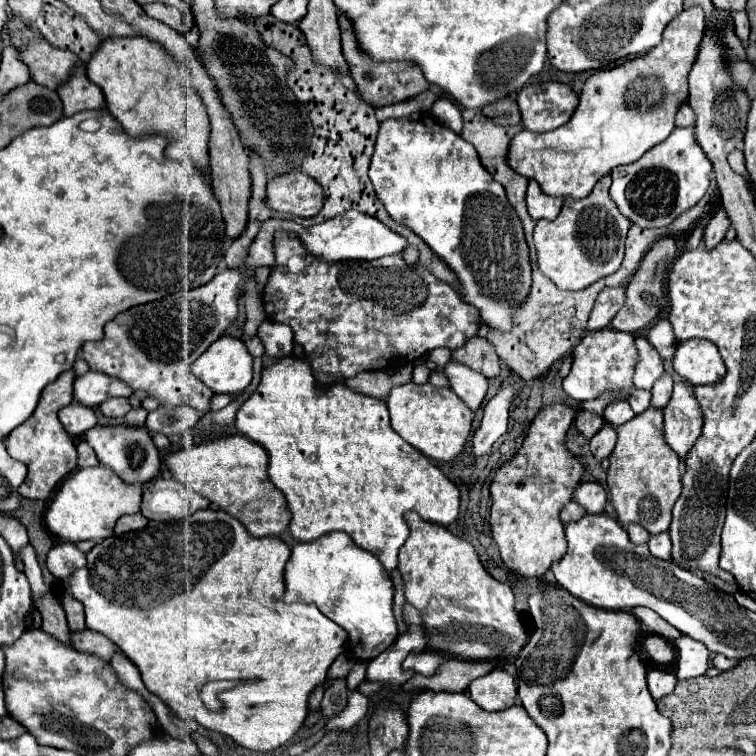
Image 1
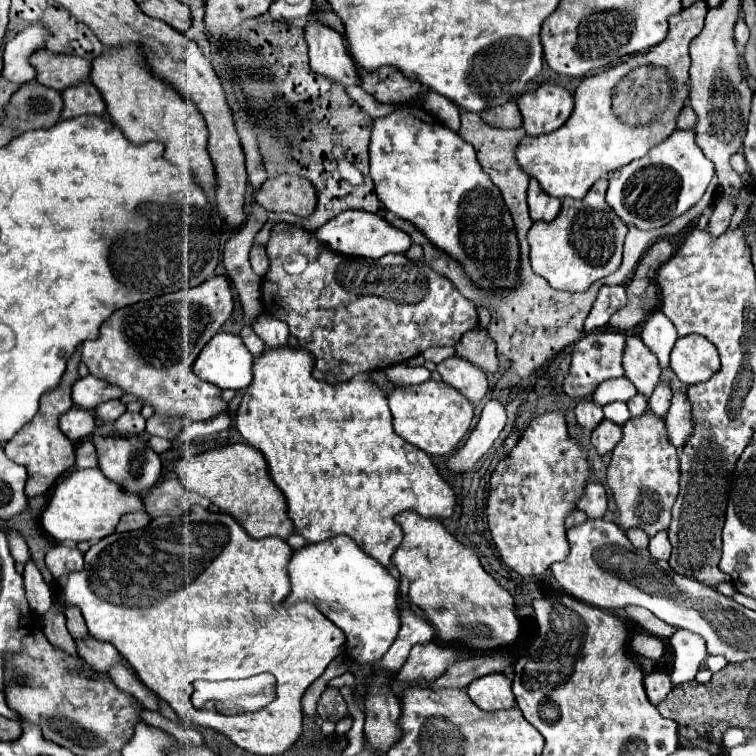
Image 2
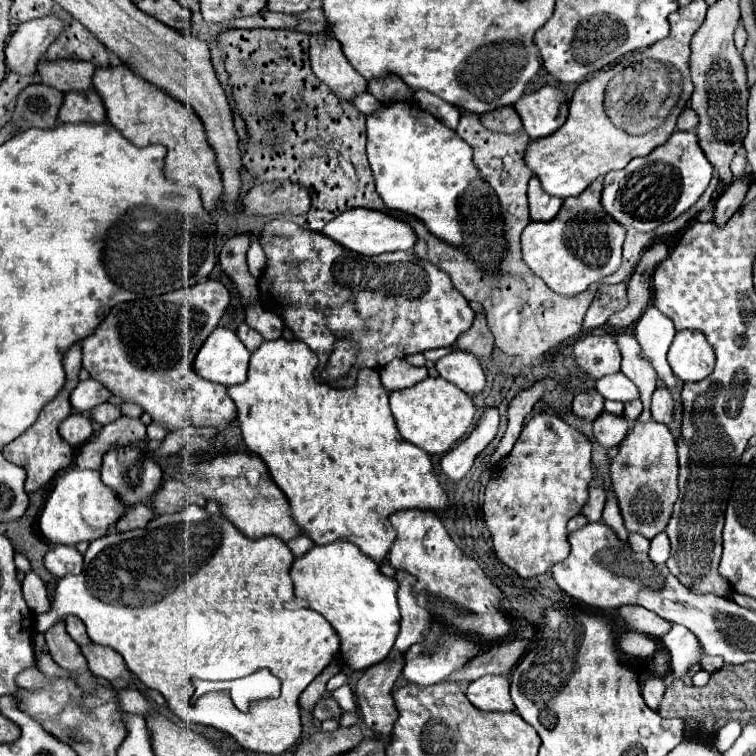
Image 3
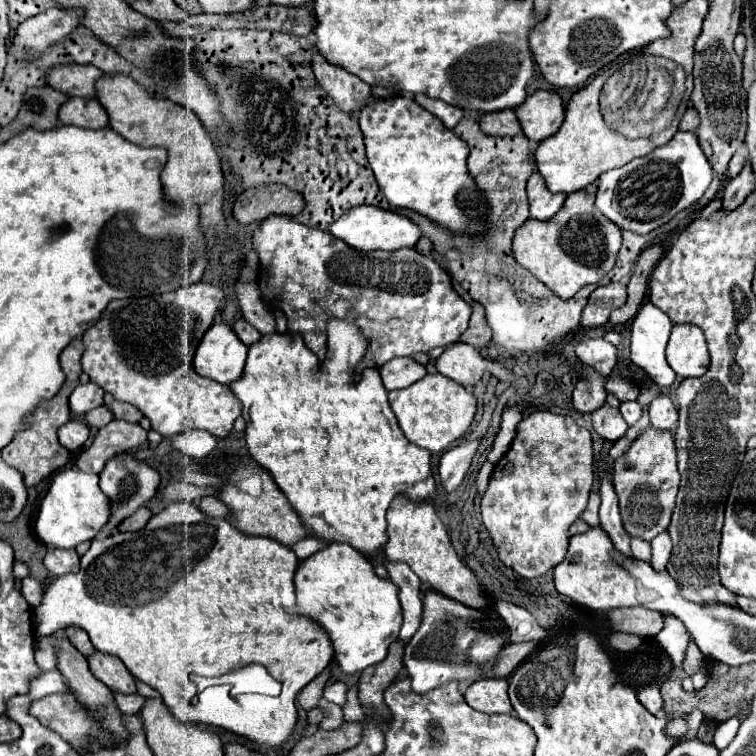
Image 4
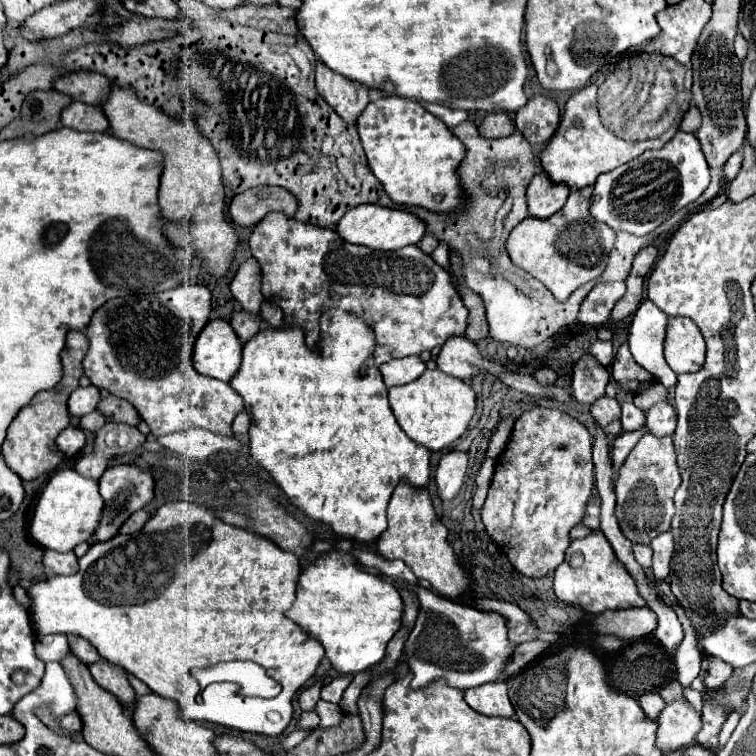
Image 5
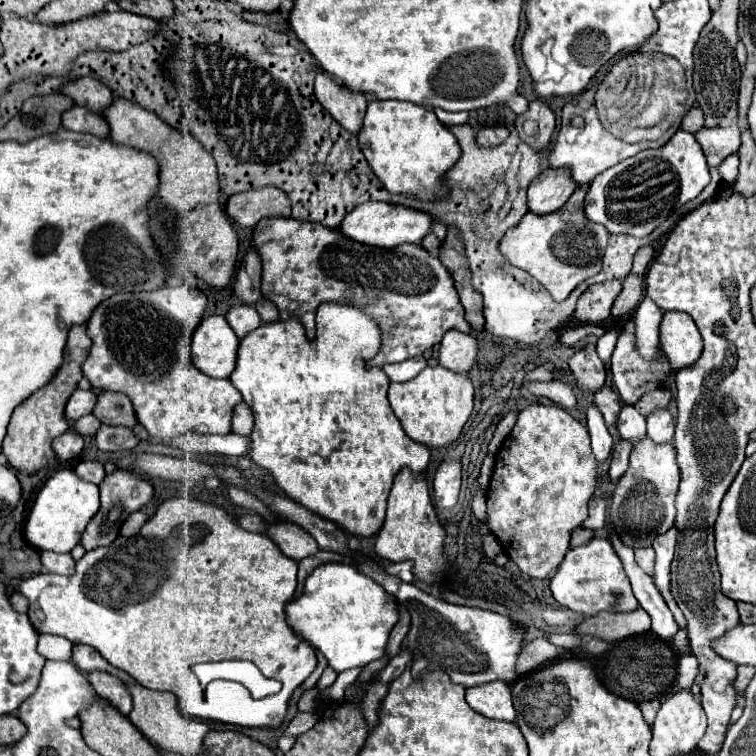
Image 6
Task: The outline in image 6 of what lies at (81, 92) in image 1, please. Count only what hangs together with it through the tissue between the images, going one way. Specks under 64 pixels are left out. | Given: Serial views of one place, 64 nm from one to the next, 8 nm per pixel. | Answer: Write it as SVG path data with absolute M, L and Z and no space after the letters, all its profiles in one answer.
M74 104L68 112L64 112L62 126L66 130L88 132L88 134L94 134L100 138L106 138L106 134L110 132L104 116L96 116L96 112L88 112L84 106L78 106L78 104Z

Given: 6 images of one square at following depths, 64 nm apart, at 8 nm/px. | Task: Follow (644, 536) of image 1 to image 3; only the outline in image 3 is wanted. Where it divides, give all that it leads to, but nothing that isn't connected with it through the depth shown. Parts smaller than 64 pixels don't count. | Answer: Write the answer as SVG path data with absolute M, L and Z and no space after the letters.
M630 532L628 534L628 544L630 544L630 548L634 552L648 552L648 548L650 548L650 540L640 536L638 532Z

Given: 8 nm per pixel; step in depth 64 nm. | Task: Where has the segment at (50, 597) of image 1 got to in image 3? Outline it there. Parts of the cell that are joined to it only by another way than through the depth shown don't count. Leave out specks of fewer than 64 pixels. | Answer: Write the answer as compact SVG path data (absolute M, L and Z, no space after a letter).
M58 620L48 632L44 632L48 650L54 658L54 662L62 668L68 668L74 676L74 680L78 682L78 686L86 692L90 692L96 686L96 680L92 678L92 674L88 672L88 664L84 660L84 656L80 654L80 646L68 636L64 622Z

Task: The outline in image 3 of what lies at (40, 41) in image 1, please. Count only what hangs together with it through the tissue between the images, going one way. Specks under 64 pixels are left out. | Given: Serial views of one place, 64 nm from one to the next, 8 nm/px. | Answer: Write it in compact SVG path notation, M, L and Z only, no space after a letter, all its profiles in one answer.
M40 60L38 76L44 84L60 90L60 92L84 92L92 86L94 64L84 60Z

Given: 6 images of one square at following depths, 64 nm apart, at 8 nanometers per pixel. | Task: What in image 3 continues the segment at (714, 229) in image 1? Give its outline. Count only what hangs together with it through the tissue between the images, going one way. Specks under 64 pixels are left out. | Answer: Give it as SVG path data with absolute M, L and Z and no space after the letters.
M734 180L732 186L726 188L726 192L720 196L720 200L716 202L716 210L714 210L714 222L716 226L724 226L738 210L738 206L742 204L746 192L748 192L748 180Z

